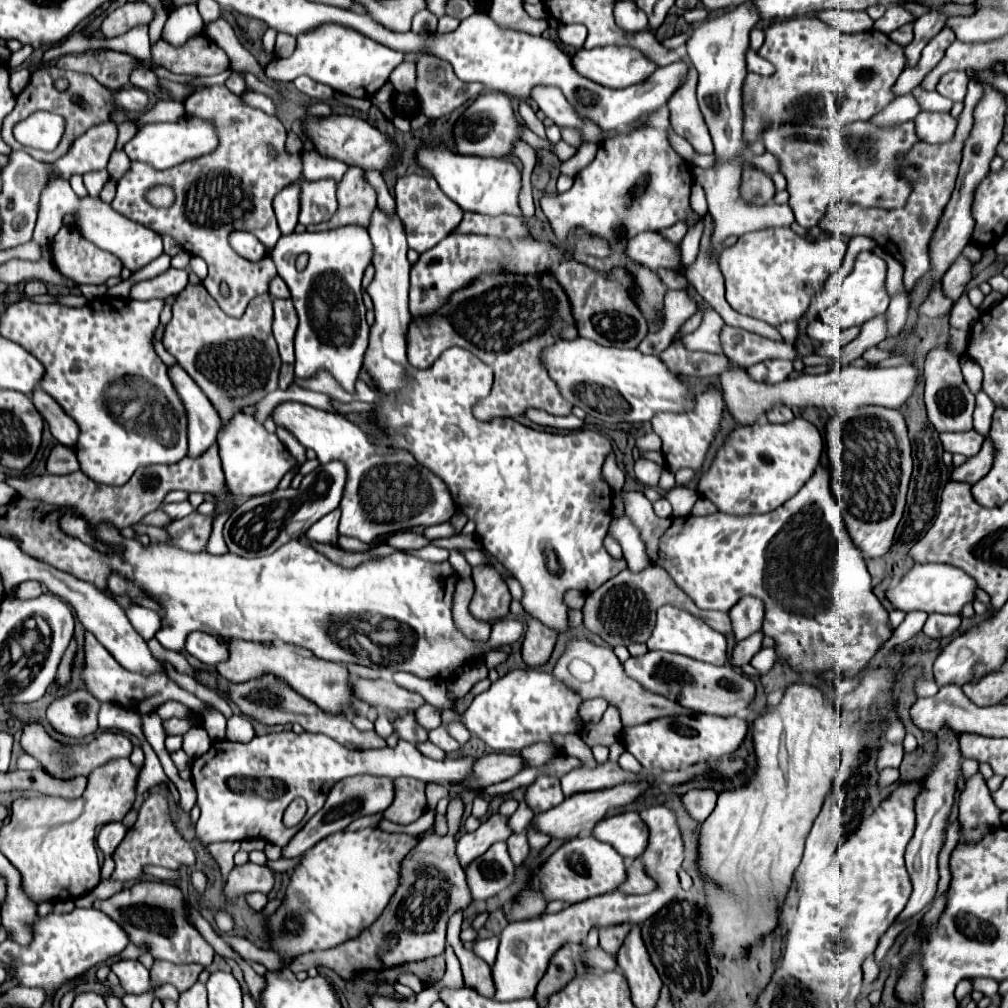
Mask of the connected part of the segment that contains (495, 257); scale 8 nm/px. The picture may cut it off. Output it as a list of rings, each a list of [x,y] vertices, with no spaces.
[[[447,235],[443,243],[423,253],[411,269],[411,293],[409,293],[411,315],[433,313],[447,301],[447,297],[453,291],[465,287],[471,279],[477,279],[485,271],[499,271],[507,267],[509,271],[519,271],[523,275],[539,273],[551,269],[553,263],[557,263],[561,257],[563,253],[557,247],[535,239],[525,239],[519,243],[503,243],[503,239],[483,239],[475,235]]]

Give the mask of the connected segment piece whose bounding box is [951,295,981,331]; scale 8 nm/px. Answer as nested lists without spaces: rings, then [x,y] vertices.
[[[963,295],[963,297],[959,299],[959,311],[953,311],[953,313],[951,313],[951,327],[953,327],[953,329],[969,331],[979,317],[981,317],[981,313],[969,303],[967,295]]]

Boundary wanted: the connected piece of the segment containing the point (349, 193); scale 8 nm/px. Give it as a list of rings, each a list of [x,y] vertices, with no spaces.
[[[349,167],[343,183],[337,187],[339,211],[331,223],[319,223],[307,227],[307,231],[329,231],[345,225],[369,227],[371,215],[377,207],[377,191],[365,179],[365,171],[359,167]]]

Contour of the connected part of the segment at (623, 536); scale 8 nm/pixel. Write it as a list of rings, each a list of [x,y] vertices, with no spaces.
[[[613,515],[611,525],[609,525],[609,535],[613,539],[617,539],[619,545],[623,547],[623,559],[627,561],[629,571],[639,573],[651,563],[649,555],[645,551],[645,543],[641,539],[641,533],[631,523],[631,519],[627,515],[621,515],[621,517]]]

